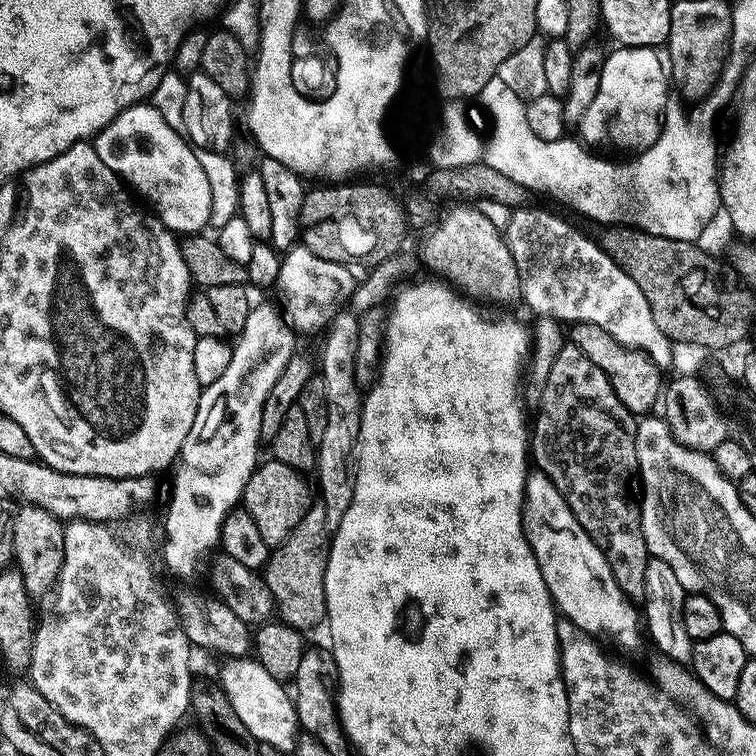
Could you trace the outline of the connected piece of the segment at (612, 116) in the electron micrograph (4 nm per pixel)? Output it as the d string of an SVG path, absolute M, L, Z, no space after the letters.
M623 46L613 49L604 57L602 82L598 82L598 94L594 94L594 102L590 102L590 106L579 113L578 136L588 146L605 144L608 148L621 148L624 152L639 154L654 146L660 137L664 107L670 99L670 76L657 49Z

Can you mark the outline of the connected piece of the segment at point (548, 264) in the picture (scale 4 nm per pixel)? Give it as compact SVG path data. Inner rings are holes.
M513 207L502 229L518 270L523 302L540 318L602 326L621 346L643 353L657 368L667 370L672 364L674 344L658 330L650 305L630 274L624 273L595 239L592 241L566 217L548 208L528 207Z

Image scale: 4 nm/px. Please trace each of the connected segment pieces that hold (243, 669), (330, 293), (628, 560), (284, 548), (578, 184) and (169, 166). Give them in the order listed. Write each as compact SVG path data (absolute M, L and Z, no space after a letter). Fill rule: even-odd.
M232 658L220 672L219 687L229 698L234 713L242 720L254 738L260 744L269 744L285 754L295 753L298 733L301 731L300 720L296 716L296 706L281 681L275 680L255 658Z
M303 244L289 249L280 262L274 288L280 298L280 312L288 327L299 335L323 331L335 311L336 302L355 291L356 277L347 265L319 258Z
M571 342L565 343L552 360L540 392L540 413L534 416L530 428L530 456L535 467L558 486L566 498L566 506L574 510L574 518L582 522L582 530L604 551L606 562L614 574L614 582L633 602L643 601L646 586L646 566L649 562L646 538L642 534L642 522L637 501L628 493L628 483L637 475L636 421L614 394L606 374L578 350Z
M320 502L313 503L309 512L294 526L294 530L281 544L271 549L268 562L262 569L266 586L270 586L276 599L276 612L283 623L291 628L307 630L325 623L326 562L330 533L326 530L326 510Z
M503 78L486 82L478 103L496 119L492 124L492 133L486 136L482 144L483 163L513 179L526 190L541 188L558 196L588 220L597 220L603 226L617 223L615 220L620 216L620 200L614 193L608 192L608 164L592 153L595 151L589 150L576 138L554 142L538 138L538 134L530 130L530 122L526 122L528 106L524 97L514 94Z
M141 102L122 110L122 114L96 133L94 147L98 158L102 158L137 197L145 196L152 203L151 211L172 233L200 234L209 227L212 219L210 178L206 178L206 170L202 170L202 162L198 162L196 148L181 133L166 126L166 118L162 118L151 103Z

